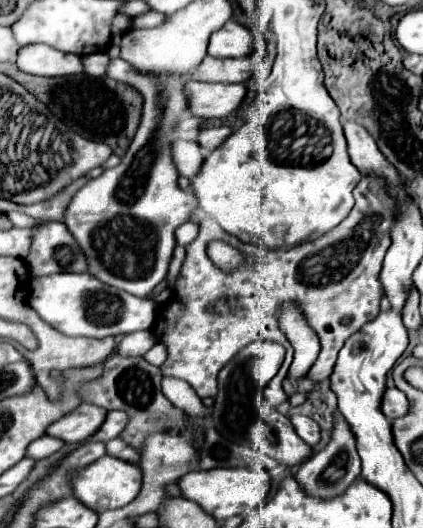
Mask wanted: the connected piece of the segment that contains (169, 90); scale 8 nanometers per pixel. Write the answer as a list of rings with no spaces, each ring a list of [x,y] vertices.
[[[120,58],[110,60],[106,76],[138,88],[144,96],[140,128],[122,162],[102,176],[88,180],[64,210],[64,224],[82,248],[88,272],[100,282],[126,290],[134,296],[148,296],[166,278],[176,248],[176,228],[192,218],[196,196],[178,188],[178,172],[172,164],[170,142],[176,118],[186,110],[184,84],[180,78],[146,78],[134,74]]]

